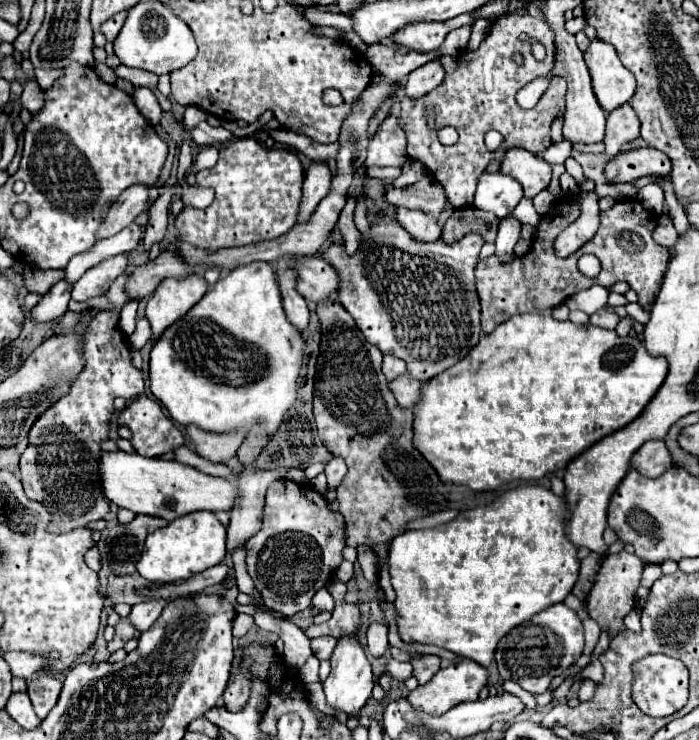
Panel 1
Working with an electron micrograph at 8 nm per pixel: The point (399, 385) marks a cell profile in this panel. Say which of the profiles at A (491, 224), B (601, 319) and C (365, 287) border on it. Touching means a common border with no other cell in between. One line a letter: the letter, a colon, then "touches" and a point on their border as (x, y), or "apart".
A: apart
B: apart
C: touches (414, 377)

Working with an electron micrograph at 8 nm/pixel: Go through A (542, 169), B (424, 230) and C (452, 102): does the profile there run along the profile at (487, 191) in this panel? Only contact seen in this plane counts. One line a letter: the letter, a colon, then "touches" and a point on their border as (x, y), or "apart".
A: touches (515, 180)
B: apart
C: touches (476, 186)

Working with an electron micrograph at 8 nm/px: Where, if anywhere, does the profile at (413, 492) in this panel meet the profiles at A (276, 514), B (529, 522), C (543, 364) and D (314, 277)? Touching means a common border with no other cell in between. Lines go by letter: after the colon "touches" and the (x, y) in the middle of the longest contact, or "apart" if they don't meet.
A: touches (345, 526)
B: touches (395, 536)
C: touches (423, 455)
D: touches (326, 300)

